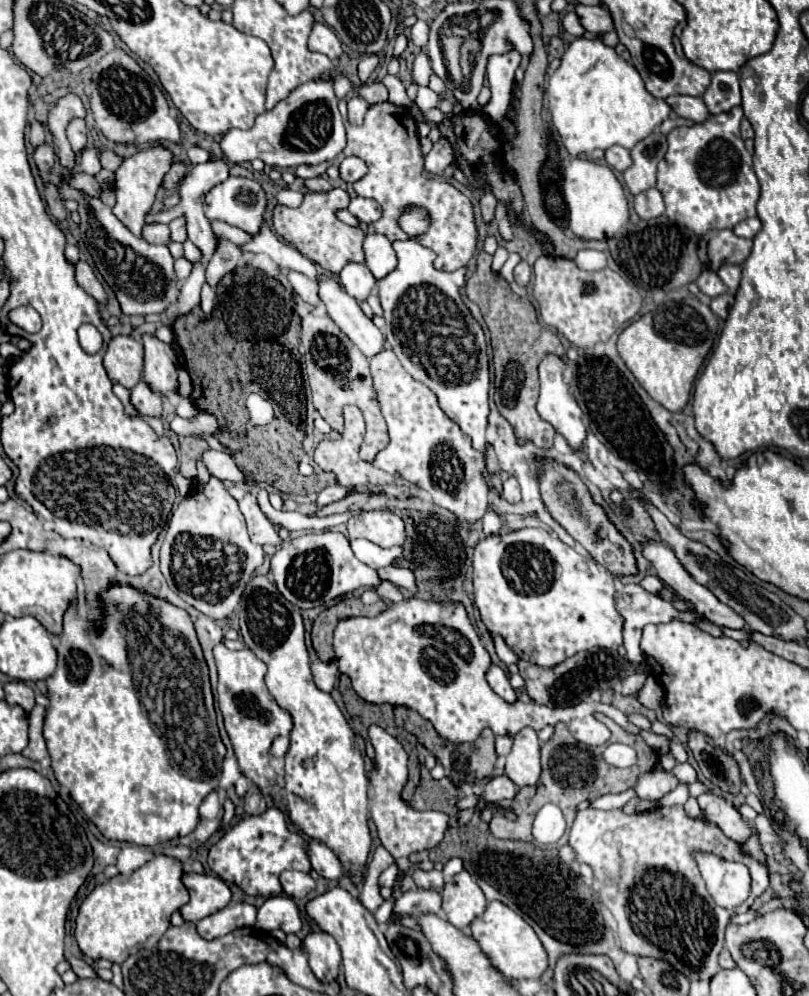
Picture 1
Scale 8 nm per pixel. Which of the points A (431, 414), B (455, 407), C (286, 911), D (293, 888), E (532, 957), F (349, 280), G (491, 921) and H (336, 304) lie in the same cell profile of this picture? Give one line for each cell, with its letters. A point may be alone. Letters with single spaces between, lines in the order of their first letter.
A
B
C
D
E G
F
H

